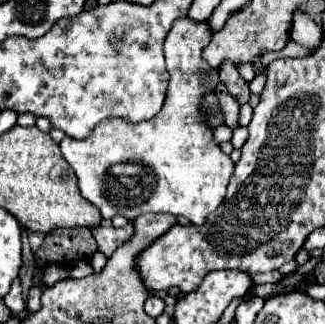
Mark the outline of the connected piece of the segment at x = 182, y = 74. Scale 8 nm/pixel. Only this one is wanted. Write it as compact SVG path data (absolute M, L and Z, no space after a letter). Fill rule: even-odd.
M190 18L176 20L164 42L170 84L162 110L146 122L130 124L126 120L106 120L84 140L74 140L68 136L62 140L62 156L72 166L82 196L100 208L106 220L114 218L116 214L134 220L146 212L164 212L184 216L192 224L204 224L208 214L212 214L222 204L234 162L218 148L216 140L212 138L212 130L204 124L204 116L200 114L200 98L212 92L218 84L218 72L210 68L206 60L202 60L202 50L210 38L212 28L208 22L196 22ZM132 162L140 162L142 166L150 168L156 182L148 196L136 198L132 200L136 204L124 206L120 210L108 198L110 168Z

